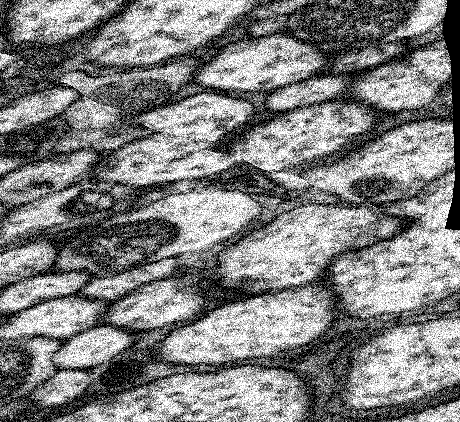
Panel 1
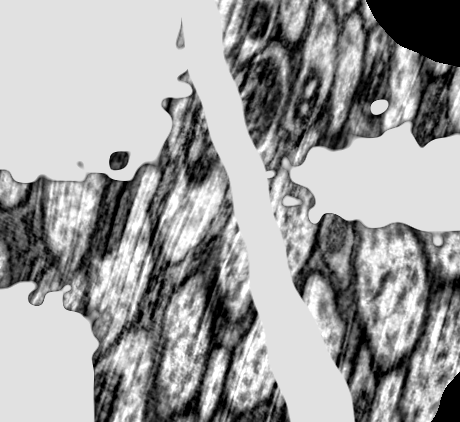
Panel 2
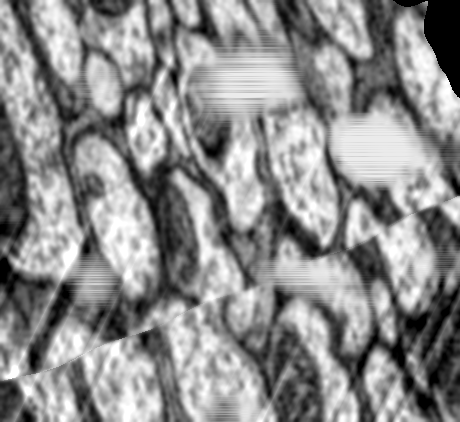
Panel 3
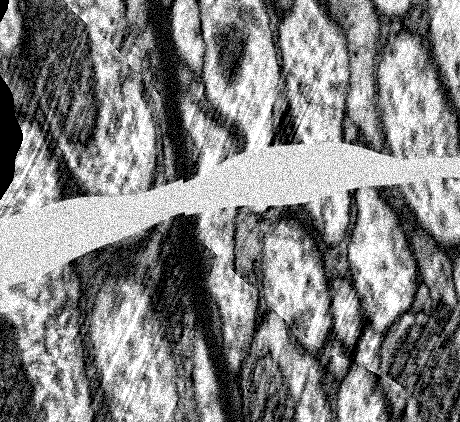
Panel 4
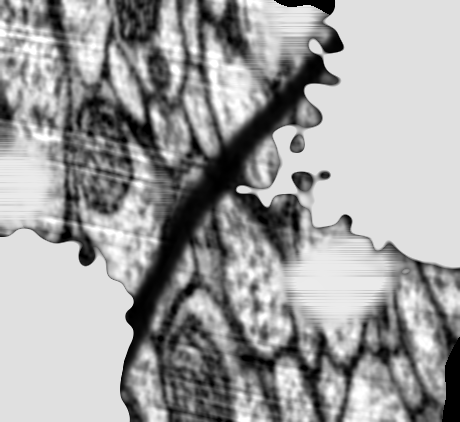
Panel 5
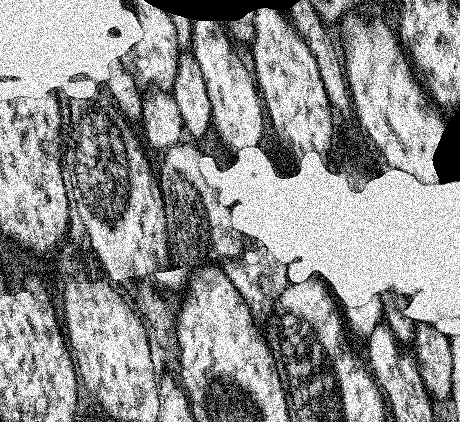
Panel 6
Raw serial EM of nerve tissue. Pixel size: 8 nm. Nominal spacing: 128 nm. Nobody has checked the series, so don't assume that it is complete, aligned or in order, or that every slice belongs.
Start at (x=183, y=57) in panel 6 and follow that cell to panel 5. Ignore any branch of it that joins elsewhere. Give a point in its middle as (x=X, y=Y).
(x=195, y=105)

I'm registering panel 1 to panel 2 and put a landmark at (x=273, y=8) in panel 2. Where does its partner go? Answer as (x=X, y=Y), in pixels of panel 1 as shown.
(x=16, y=279)

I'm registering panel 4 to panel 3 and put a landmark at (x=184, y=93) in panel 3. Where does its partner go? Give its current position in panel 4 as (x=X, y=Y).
(x=198, y=24)

